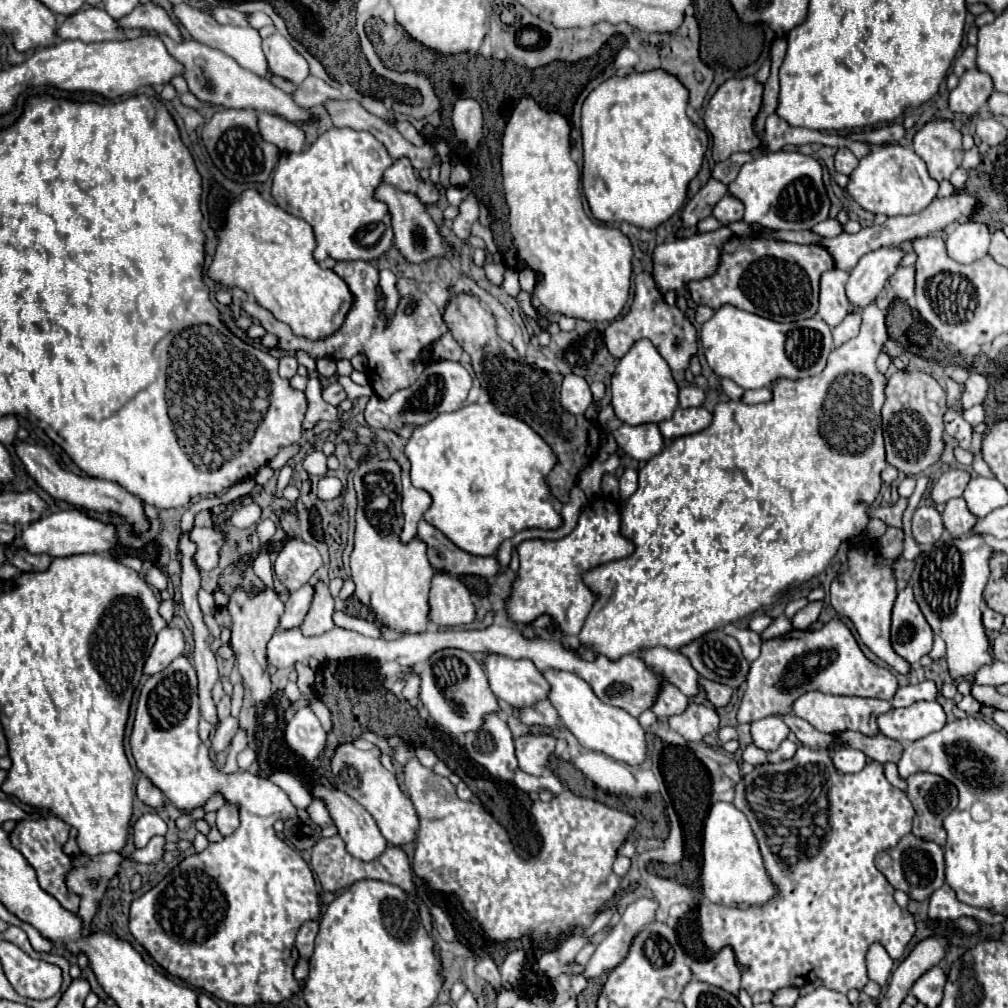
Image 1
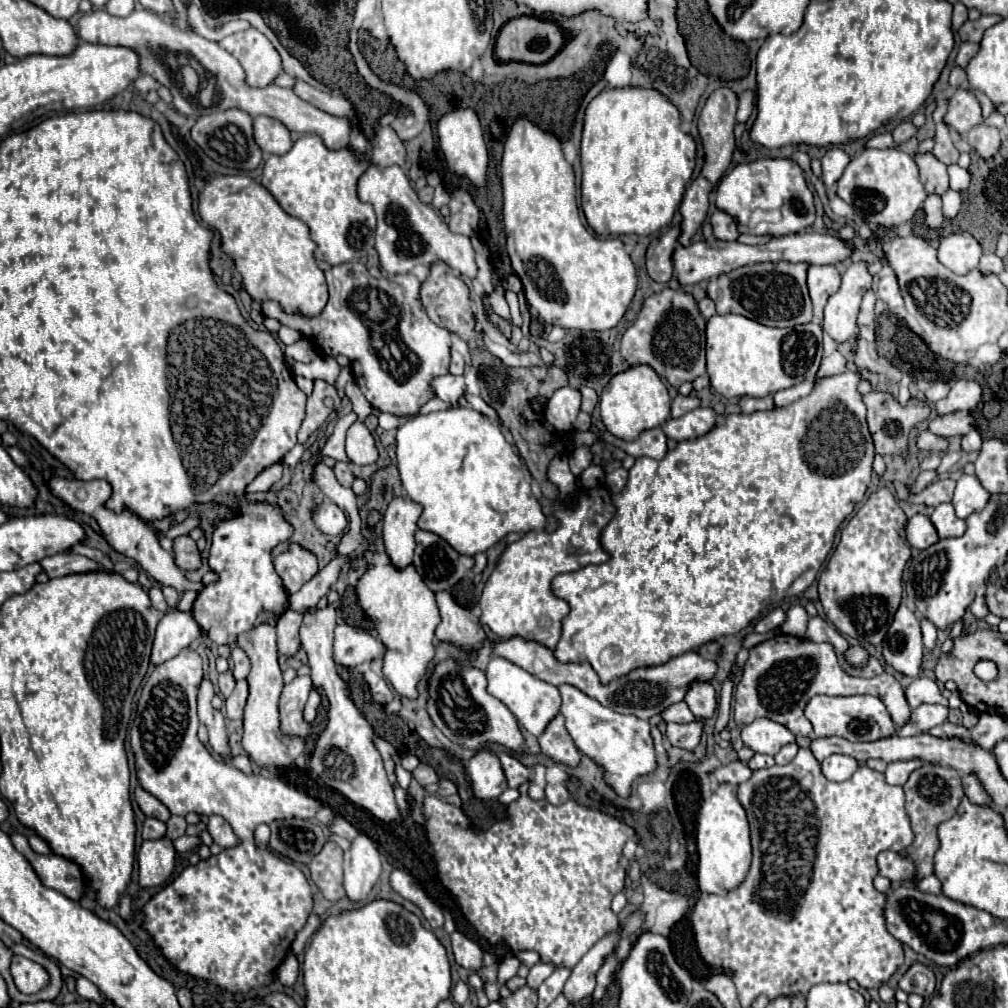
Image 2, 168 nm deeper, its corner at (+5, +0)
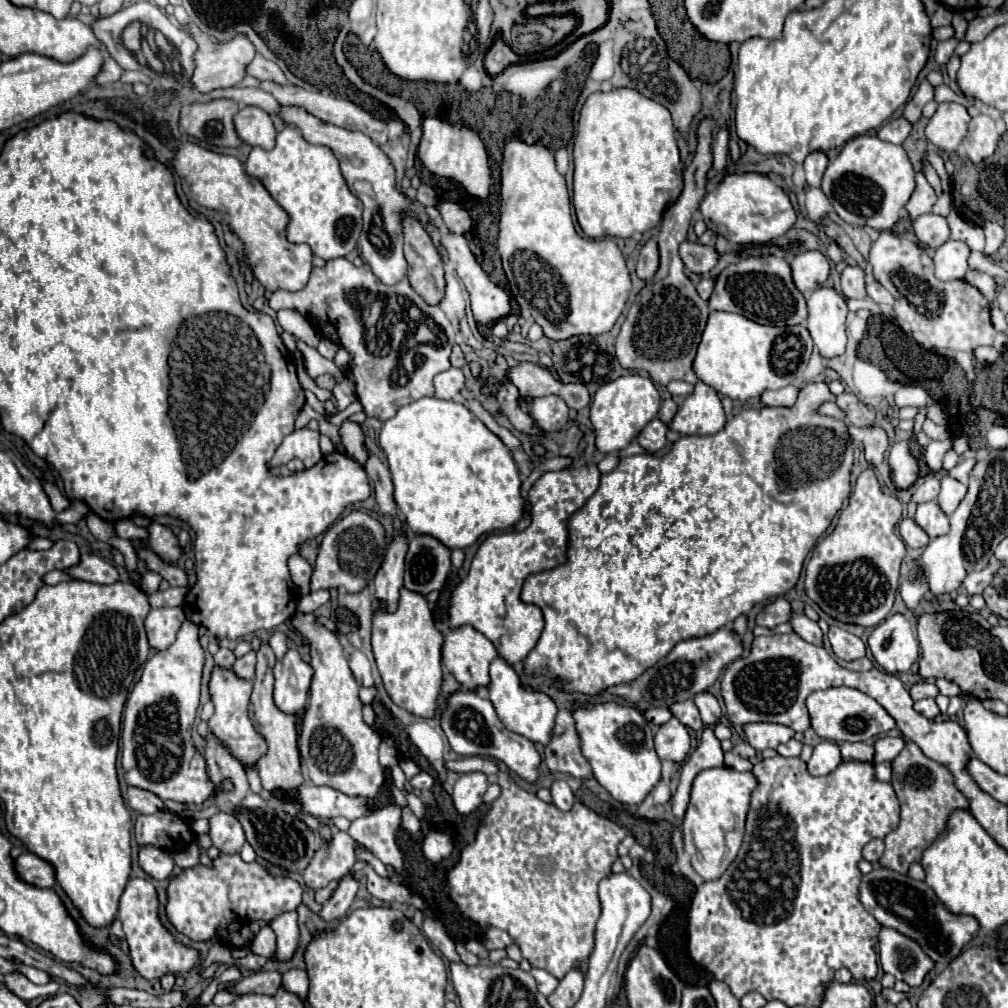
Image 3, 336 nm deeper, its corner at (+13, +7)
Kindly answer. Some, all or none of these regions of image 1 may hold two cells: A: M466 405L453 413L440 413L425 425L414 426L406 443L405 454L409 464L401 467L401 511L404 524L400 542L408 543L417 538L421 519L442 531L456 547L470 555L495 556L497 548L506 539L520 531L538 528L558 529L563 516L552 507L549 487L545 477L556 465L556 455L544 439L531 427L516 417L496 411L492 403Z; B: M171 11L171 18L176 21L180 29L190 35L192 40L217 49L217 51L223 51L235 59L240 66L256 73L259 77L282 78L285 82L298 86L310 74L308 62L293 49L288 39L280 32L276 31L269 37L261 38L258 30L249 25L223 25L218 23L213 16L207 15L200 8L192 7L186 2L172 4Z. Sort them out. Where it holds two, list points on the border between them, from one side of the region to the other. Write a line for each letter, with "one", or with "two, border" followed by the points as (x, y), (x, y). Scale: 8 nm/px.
A: two, border (408, 465), (410, 482), (425, 490), (431, 499), (423, 518)
B: two, border (261, 38), (260, 50), (266, 61), (268, 76)

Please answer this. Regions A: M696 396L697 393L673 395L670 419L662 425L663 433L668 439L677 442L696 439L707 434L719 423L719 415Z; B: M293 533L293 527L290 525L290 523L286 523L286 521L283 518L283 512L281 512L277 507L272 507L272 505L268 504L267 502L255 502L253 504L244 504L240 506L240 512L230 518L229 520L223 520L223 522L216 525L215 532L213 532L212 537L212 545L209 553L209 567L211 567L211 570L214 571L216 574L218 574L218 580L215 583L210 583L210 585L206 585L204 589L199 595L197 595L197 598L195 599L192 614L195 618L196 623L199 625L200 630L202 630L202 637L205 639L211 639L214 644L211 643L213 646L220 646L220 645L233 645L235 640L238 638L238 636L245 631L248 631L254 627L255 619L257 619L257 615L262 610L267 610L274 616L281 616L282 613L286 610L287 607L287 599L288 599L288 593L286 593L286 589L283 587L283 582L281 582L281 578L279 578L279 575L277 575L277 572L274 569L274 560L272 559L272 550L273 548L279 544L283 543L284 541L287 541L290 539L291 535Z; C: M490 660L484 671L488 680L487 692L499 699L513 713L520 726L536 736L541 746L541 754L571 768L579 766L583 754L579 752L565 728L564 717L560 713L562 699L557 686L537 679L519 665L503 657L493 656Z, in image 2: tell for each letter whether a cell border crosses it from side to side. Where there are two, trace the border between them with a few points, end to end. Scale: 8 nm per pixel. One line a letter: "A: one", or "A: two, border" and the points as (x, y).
A: two, border (703, 405), (697, 406), (678, 417), (670, 417)
B: one
C: two, border (559, 713), (546, 725), (536, 736)

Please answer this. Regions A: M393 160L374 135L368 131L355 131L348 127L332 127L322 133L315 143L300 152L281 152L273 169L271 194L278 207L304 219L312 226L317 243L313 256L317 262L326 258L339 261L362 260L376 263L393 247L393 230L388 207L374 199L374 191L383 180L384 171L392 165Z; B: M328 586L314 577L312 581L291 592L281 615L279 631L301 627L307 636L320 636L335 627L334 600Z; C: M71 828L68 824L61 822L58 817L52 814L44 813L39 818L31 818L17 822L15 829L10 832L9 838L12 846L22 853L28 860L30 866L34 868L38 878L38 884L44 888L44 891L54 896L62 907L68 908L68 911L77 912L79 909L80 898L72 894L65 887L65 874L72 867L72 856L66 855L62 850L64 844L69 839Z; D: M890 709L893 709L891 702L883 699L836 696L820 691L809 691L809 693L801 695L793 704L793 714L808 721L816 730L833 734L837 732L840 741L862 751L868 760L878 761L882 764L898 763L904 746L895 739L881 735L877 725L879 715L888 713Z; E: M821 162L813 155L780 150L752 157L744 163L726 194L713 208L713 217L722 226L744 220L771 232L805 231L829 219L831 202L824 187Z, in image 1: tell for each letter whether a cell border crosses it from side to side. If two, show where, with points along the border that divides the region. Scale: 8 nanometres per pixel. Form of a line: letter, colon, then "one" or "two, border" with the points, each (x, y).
A: one
B: two, border (312, 581), (314, 593), (309, 610), (305, 614), (301, 626)
C: one
D: two, border (837, 732), (853, 730), (866, 736), (880, 734)
E: two, border (728, 194), (737, 198), (743, 205), (743, 219)

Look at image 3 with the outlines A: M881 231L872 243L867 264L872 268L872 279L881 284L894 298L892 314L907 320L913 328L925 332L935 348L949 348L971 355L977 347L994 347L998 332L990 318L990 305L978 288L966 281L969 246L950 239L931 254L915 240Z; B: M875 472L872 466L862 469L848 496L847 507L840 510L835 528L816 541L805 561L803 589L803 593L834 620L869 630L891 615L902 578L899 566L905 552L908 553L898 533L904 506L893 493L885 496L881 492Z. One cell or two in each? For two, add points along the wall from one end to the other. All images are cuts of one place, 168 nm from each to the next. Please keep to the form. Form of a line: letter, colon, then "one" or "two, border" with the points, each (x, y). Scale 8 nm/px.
A: two, border (931, 254), (933, 273), (939, 279), (965, 280)
B: one

